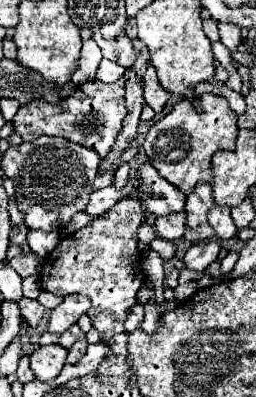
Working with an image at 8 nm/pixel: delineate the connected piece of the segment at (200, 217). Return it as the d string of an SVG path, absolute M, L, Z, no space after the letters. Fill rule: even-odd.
M197 183L195 191L187 195L187 233L183 235L189 243L201 243L215 239L215 231L207 221L207 213L213 207L213 191L209 183Z

